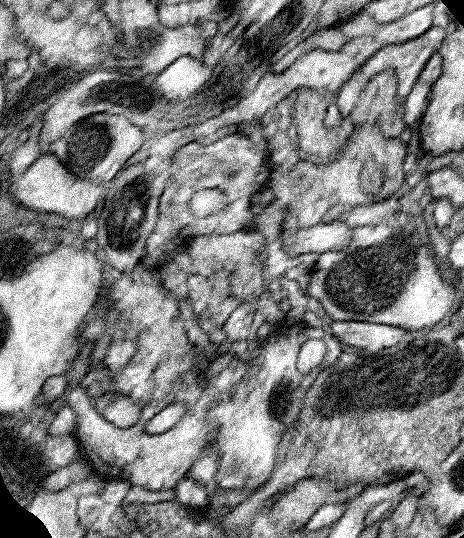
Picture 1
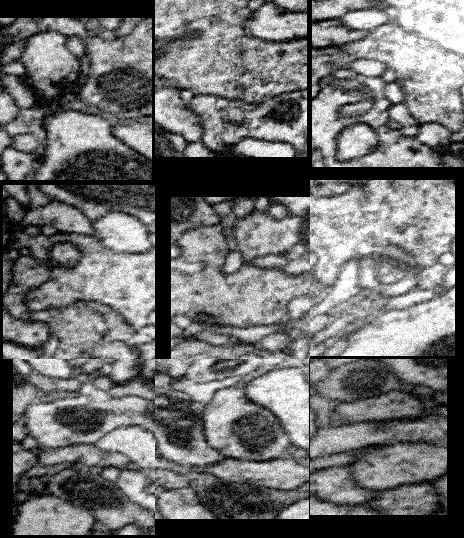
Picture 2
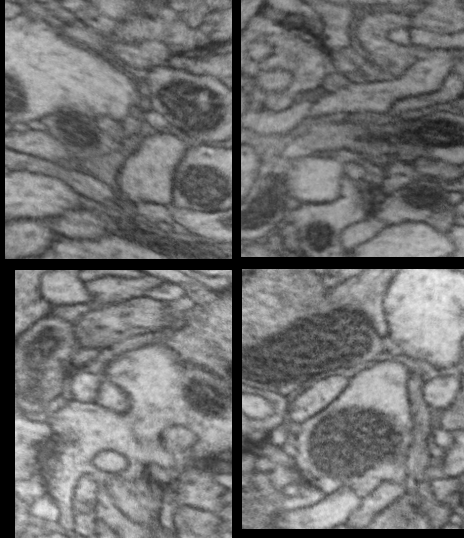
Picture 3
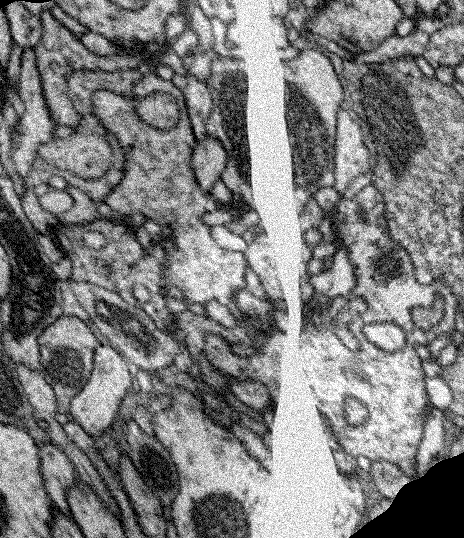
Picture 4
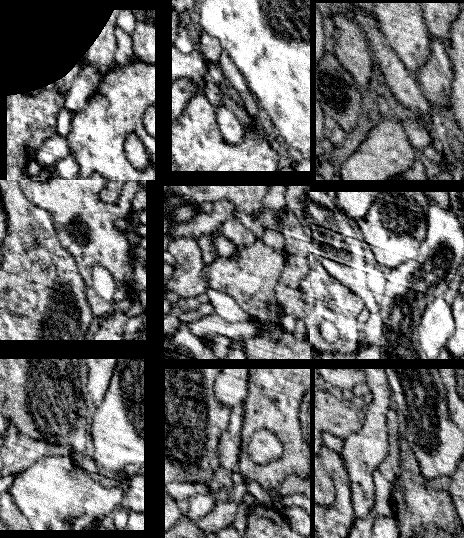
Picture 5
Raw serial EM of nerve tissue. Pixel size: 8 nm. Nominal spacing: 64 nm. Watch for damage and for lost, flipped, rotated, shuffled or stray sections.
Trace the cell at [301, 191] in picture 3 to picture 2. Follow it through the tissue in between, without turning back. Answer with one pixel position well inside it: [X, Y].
[144, 451]

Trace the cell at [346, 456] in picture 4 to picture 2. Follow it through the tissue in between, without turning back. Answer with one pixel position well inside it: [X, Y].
[429, 278]

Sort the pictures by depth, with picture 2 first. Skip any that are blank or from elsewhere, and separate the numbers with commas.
2, 4, 5, 1, 3

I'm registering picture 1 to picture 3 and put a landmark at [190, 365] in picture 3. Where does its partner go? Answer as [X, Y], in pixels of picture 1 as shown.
[287, 437]

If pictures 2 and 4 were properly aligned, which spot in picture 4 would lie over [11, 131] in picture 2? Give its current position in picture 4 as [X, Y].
[292, 16]

